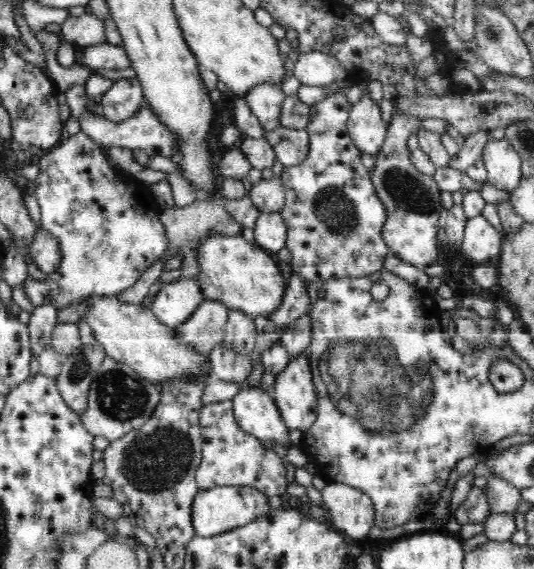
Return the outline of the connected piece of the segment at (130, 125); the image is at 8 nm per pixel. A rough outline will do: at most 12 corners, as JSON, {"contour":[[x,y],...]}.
{"contour":[[85,86],[66,92],[70,116],[102,146],[169,156],[176,137],[149,103],[125,121],[87,109]]}

